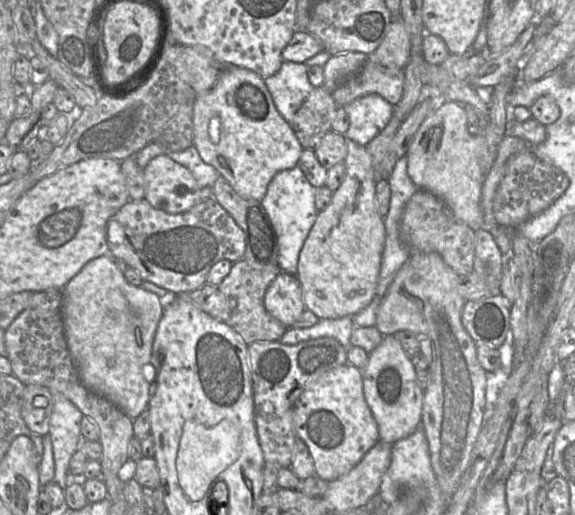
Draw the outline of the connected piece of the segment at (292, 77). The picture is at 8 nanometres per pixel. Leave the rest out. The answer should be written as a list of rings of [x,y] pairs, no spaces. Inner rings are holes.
[[[283,61],[274,75],[264,79],[276,109],[290,124],[314,88],[309,82],[307,71],[308,67],[304,63]]]

